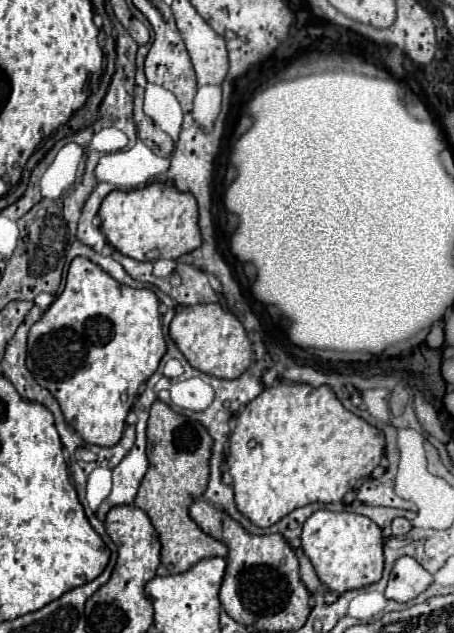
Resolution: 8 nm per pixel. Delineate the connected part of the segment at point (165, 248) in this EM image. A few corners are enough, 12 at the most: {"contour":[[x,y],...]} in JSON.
{"contour":[[161,182],[113,190],[99,208],[111,246],[139,262],[201,246],[193,194]]}

